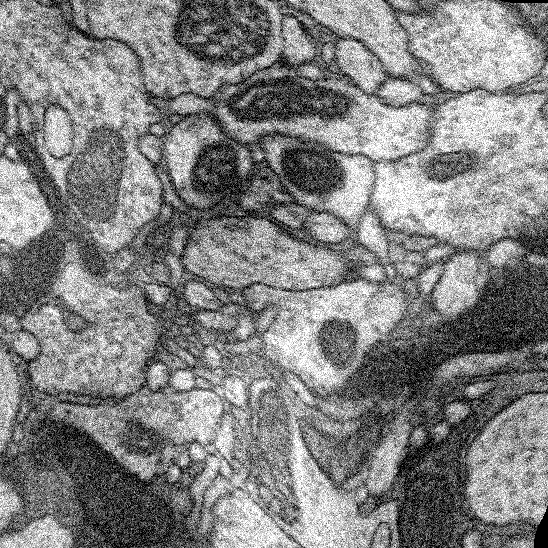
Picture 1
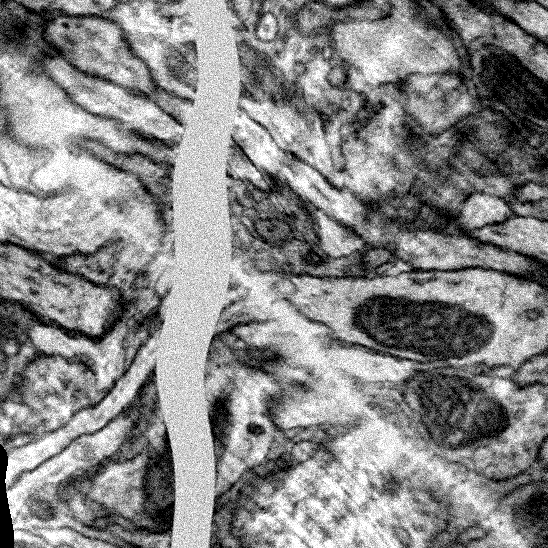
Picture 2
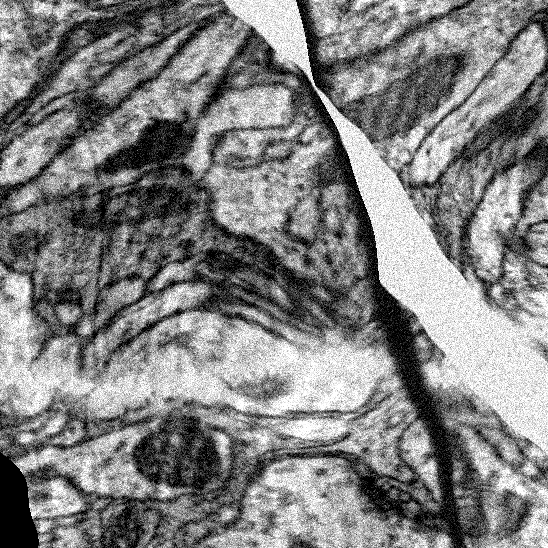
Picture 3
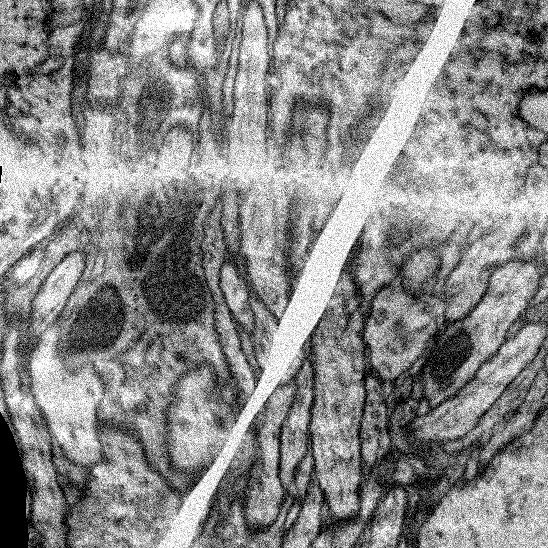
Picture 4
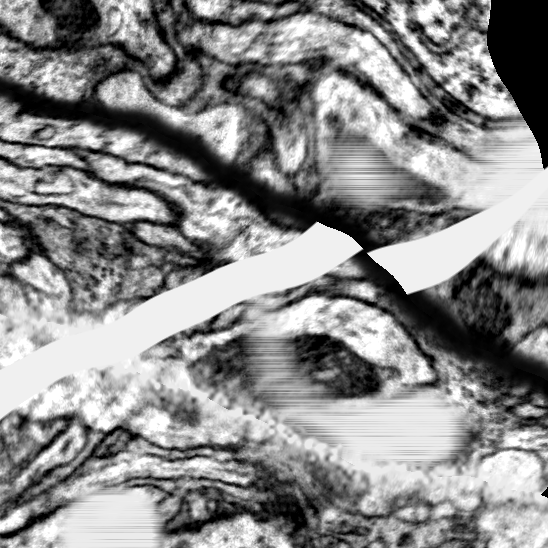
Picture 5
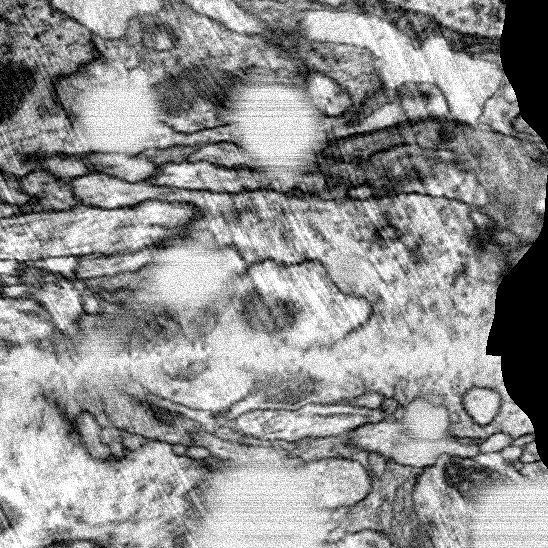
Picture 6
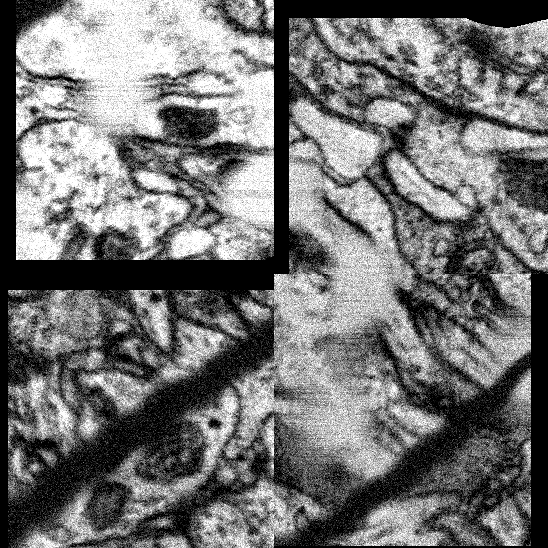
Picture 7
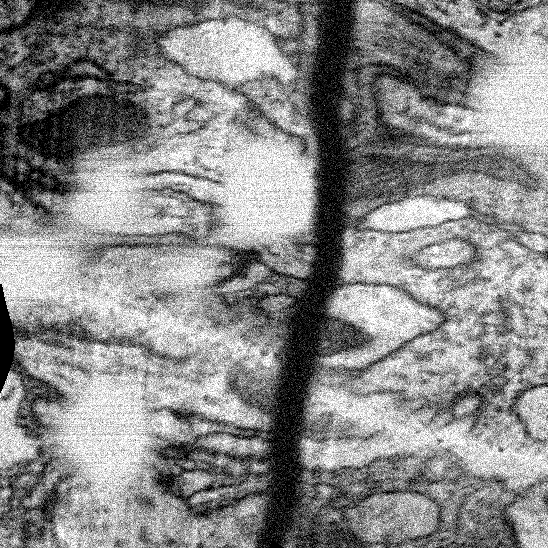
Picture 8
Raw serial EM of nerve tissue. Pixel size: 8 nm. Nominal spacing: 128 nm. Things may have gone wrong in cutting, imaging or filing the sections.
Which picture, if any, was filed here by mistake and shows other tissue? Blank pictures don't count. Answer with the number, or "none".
1

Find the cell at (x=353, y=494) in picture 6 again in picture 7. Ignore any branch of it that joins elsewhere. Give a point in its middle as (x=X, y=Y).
(x=245, y=247)

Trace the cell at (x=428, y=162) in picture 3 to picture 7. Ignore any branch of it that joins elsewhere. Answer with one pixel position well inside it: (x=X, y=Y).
(x=444, y=207)

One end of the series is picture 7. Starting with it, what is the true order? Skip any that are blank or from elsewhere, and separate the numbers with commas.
7, 3, 2, 5, 8, 6, 4

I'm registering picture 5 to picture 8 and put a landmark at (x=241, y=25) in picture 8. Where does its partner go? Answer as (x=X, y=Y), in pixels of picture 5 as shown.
(x=127, y=56)

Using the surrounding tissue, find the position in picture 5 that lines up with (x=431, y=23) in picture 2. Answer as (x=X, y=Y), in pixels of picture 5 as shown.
(x=267, y=93)

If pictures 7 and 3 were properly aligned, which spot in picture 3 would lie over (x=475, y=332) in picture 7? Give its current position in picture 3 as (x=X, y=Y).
(x=68, y=107)

